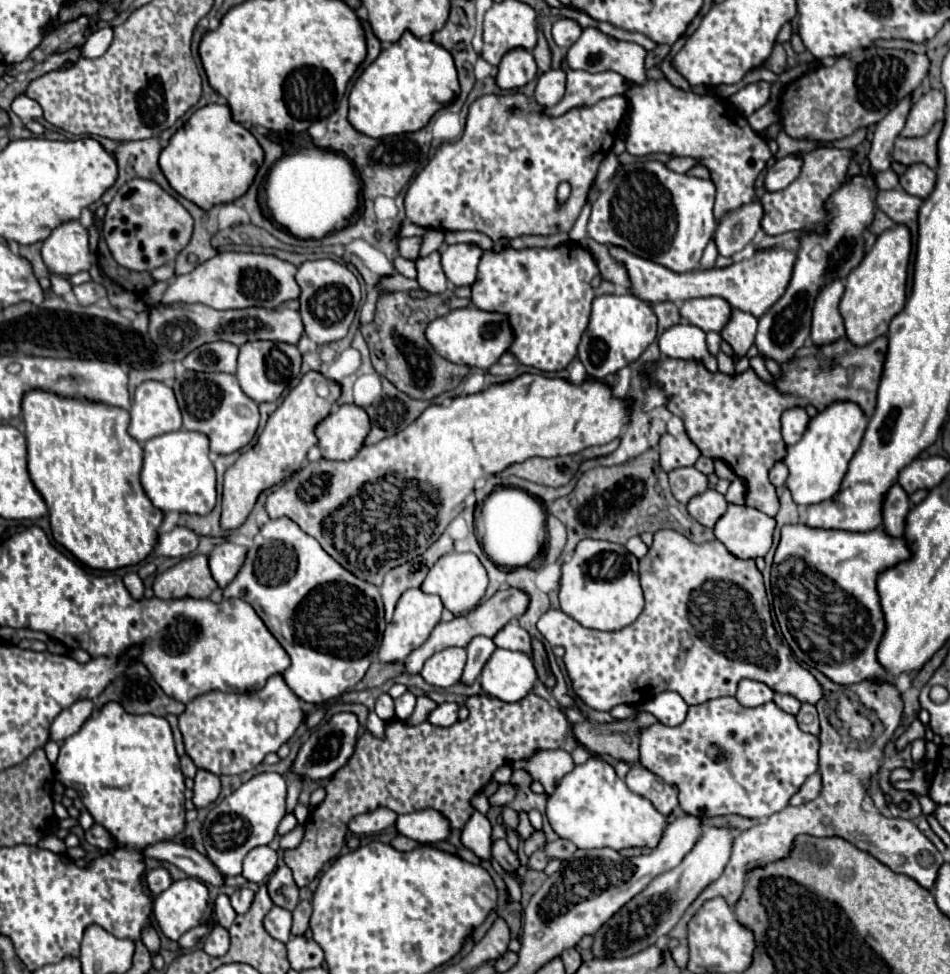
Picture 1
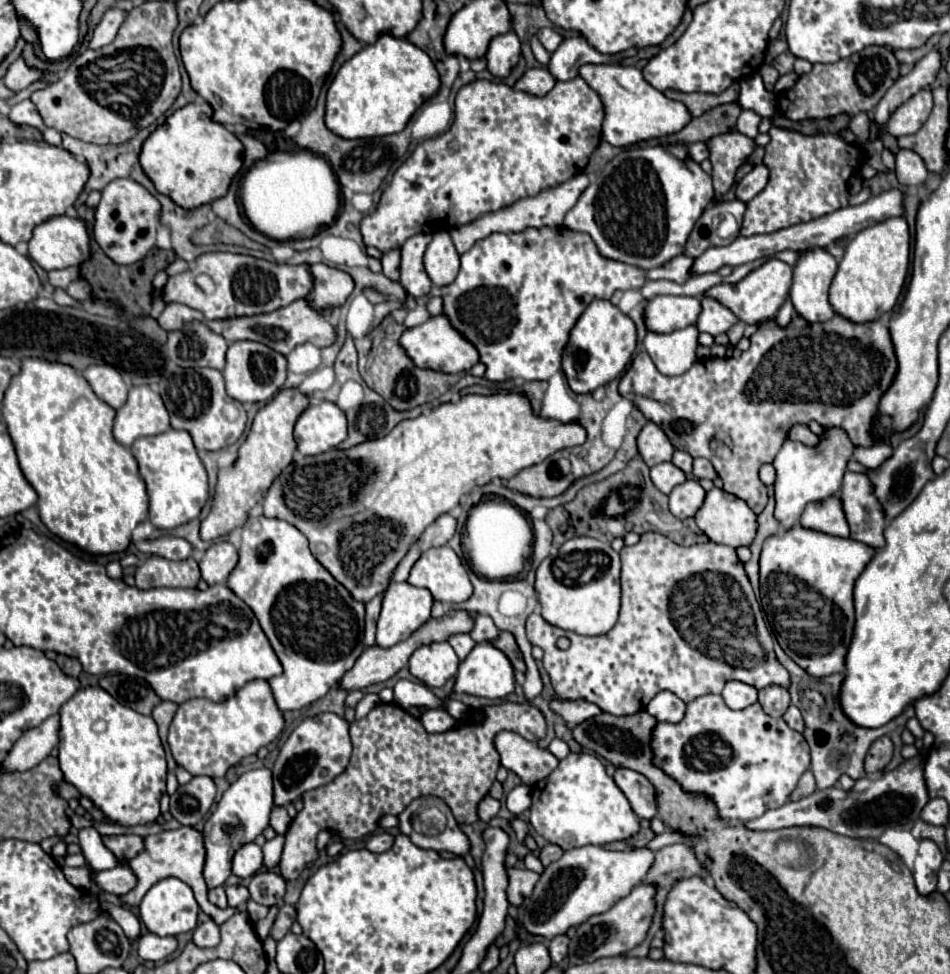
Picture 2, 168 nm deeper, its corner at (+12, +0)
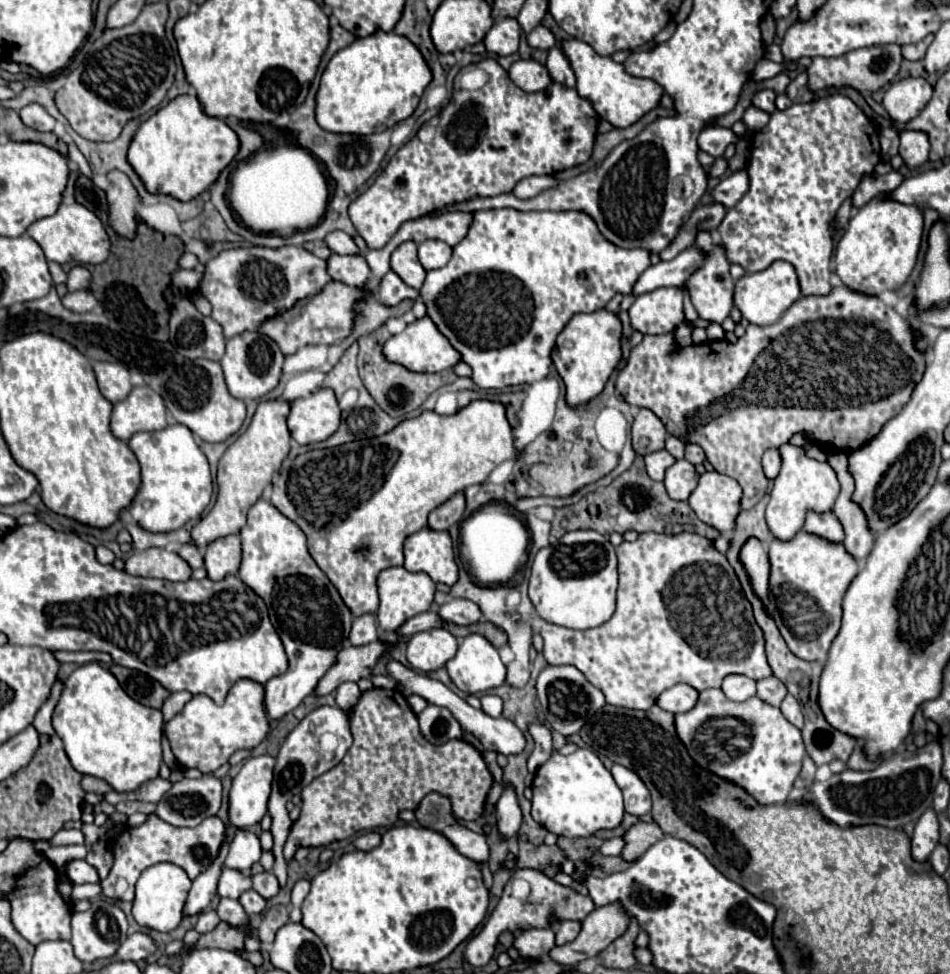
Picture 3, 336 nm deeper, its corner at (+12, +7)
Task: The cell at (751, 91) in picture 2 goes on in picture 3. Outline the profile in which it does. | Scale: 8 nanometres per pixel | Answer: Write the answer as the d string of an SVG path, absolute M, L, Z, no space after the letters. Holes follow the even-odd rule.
M763 89L763 91L759 91L755 97L753 97L753 105L757 107L757 109L761 109L761 111L767 111L767 113L773 113L777 107L775 107L775 91L771 91L771 89Z

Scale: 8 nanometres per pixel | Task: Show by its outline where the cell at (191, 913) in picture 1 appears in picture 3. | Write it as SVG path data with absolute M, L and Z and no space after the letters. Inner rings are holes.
M155 863L147 867L135 885L135 899L131 909L133 919L139 925L155 931L167 931L167 933L173 931L183 921L183 905L189 889L191 889L191 879L181 867L173 863Z

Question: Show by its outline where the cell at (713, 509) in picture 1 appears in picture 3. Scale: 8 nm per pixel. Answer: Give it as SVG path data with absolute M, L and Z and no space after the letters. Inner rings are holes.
M679 459L667 469L663 483L671 499L685 501L691 495L691 491L697 487L697 481L699 481L699 475L695 467L687 459Z

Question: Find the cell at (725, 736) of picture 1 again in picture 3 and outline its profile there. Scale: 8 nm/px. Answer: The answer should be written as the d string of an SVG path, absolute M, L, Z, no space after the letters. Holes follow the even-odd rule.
M707 689L701 691L691 711L675 717L675 727L697 765L737 783L761 805L787 801L793 781L801 771L805 745L801 731L783 719L779 707L763 703L759 697L735 703L721 689Z

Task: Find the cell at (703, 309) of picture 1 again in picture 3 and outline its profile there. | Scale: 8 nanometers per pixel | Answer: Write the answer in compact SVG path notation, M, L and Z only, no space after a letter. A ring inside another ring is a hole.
M661 287L639 295L629 307L631 327L643 335L669 333L683 319L683 289L679 287Z

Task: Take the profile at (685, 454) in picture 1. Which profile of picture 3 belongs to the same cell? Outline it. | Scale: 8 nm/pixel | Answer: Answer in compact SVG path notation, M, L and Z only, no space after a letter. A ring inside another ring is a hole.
M639 409L633 421L633 449L639 455L647 455L653 451L665 449L667 429L659 423L659 417L653 411Z

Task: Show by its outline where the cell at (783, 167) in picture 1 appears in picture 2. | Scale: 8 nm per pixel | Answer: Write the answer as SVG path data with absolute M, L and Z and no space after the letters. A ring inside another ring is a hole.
M763 164L755 166L755 168L737 184L737 198L743 200L743 202L749 202L755 194L759 194L759 190L763 190L763 186L767 186L767 178L769 178L767 166L763 166Z

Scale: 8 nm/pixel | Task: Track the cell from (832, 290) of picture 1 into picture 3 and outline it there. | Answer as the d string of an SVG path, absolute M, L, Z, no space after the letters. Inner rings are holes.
M837 93L811 103L795 103L785 111L775 111L769 123L751 139L751 159L747 165L749 189L735 207L727 209L727 215L717 227L729 261L749 273L763 271L779 259L789 261L797 271L801 295L827 295L831 291L831 223L841 203L855 193L861 179L871 175L879 161L881 147L877 127L845 95Z

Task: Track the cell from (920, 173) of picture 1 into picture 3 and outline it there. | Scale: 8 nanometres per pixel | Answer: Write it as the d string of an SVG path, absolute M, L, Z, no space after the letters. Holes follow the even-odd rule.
M903 129L899 133L901 137L901 147L899 147L899 155L903 157L905 165L909 169L917 169L921 167L927 157L929 157L929 139L925 131L907 131Z

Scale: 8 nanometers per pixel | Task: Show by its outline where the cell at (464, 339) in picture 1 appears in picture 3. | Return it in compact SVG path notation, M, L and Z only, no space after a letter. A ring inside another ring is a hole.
M429 317L417 319L411 325L407 325L399 335L393 335L383 345L383 357L389 363L399 363L415 373L439 373L445 369L451 369L455 363L459 363L459 353L449 345L449 341L437 331L435 323Z

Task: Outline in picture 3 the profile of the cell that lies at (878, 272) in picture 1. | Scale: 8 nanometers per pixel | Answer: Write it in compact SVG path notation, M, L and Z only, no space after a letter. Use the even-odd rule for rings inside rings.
M881 193L877 197L873 197L867 205L859 207L855 211L855 215L849 219L849 225L837 245L835 251L835 269L837 275L841 277L841 281L861 293L867 295L879 295L887 289L895 289L899 285L905 283L905 279L909 277L909 273L913 271L915 263L917 263L917 255L921 249L921 237L923 237L923 213L919 207L915 205L903 205L899 201L893 201L889 193Z

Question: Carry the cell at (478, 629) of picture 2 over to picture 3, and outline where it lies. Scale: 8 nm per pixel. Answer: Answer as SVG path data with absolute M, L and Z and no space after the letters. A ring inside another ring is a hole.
M453 597L437 607L437 615L457 625L471 625L483 617L475 603L471 603L469 599L453 599Z

